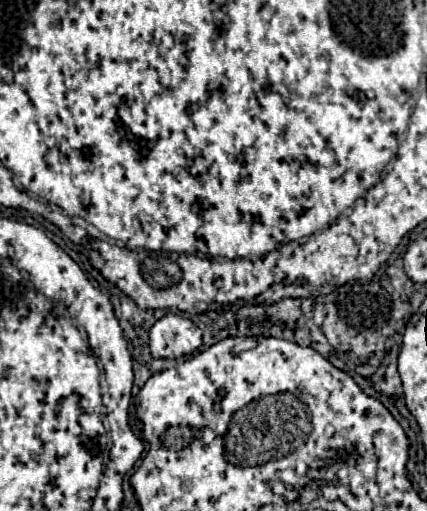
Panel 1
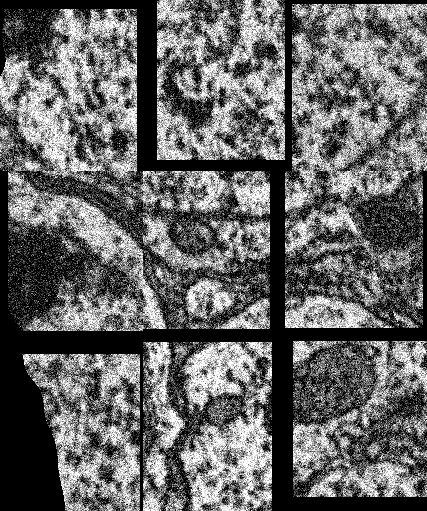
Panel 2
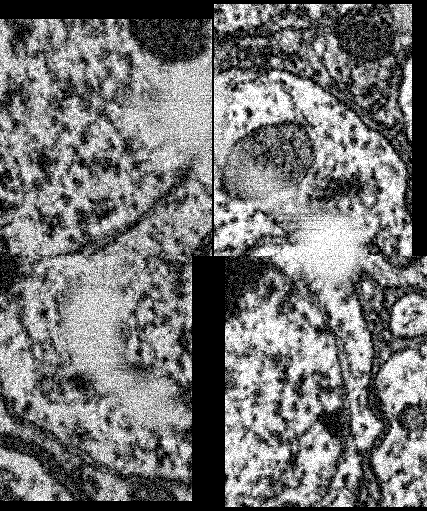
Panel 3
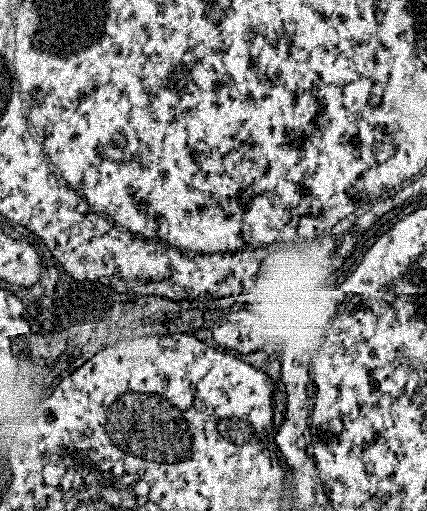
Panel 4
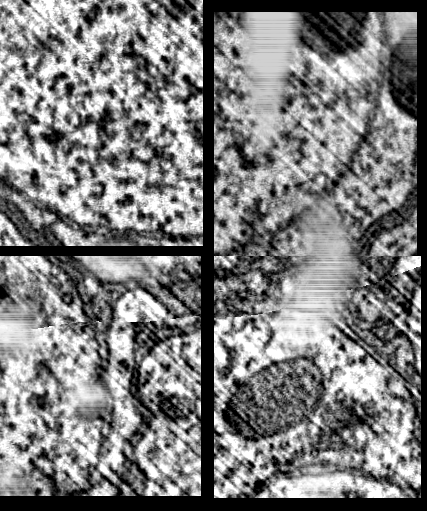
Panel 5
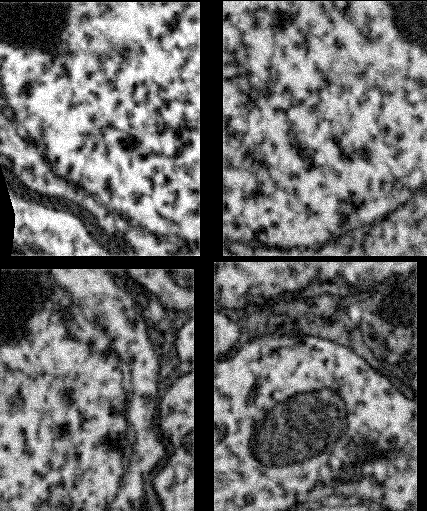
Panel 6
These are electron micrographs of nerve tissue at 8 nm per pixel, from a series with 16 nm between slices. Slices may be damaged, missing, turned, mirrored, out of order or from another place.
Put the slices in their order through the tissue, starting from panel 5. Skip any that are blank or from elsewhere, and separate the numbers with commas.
5, 6, 3, 1, 2, 4

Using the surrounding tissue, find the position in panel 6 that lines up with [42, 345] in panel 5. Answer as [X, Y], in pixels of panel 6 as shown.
[66, 374]

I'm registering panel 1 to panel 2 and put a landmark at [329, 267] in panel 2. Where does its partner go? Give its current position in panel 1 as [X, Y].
[285, 312]

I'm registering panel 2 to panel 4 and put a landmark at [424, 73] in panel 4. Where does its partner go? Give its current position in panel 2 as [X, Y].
[43, 78]

